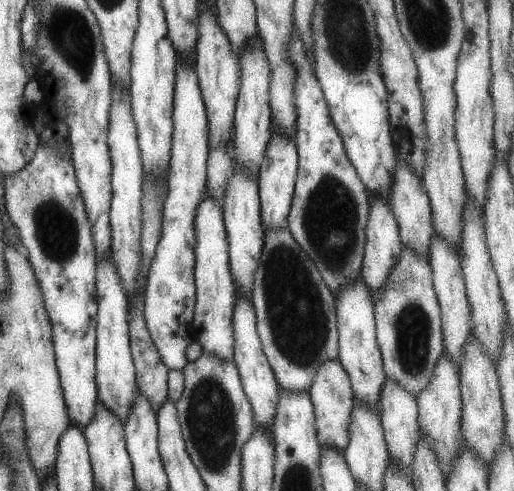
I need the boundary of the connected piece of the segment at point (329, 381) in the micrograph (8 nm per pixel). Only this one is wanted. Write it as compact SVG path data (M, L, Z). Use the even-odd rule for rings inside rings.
M336 361L322 362L318 370L314 372L312 384L307 394L314 408L314 425L316 426L316 441L319 446L326 449L335 449L339 453L347 445L349 440L348 429L351 408L353 405L353 392L350 381L342 365Z

